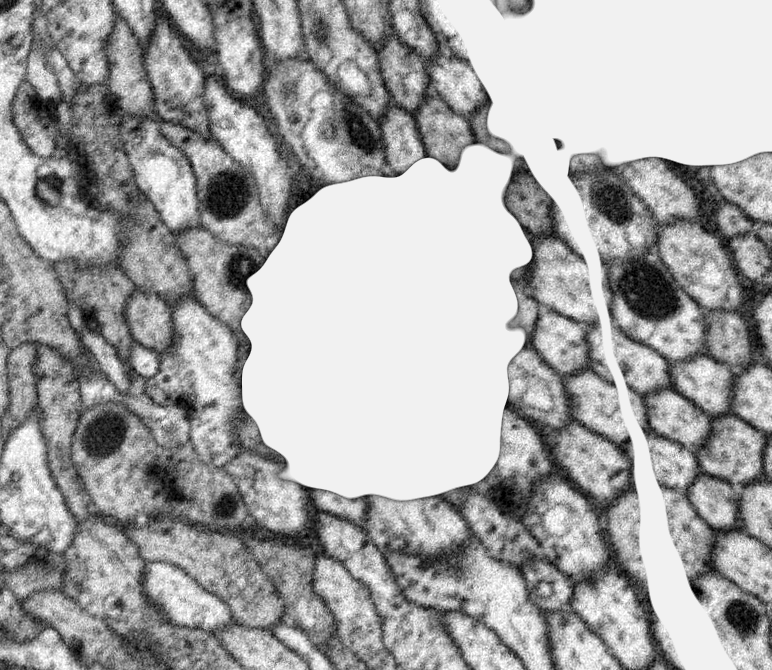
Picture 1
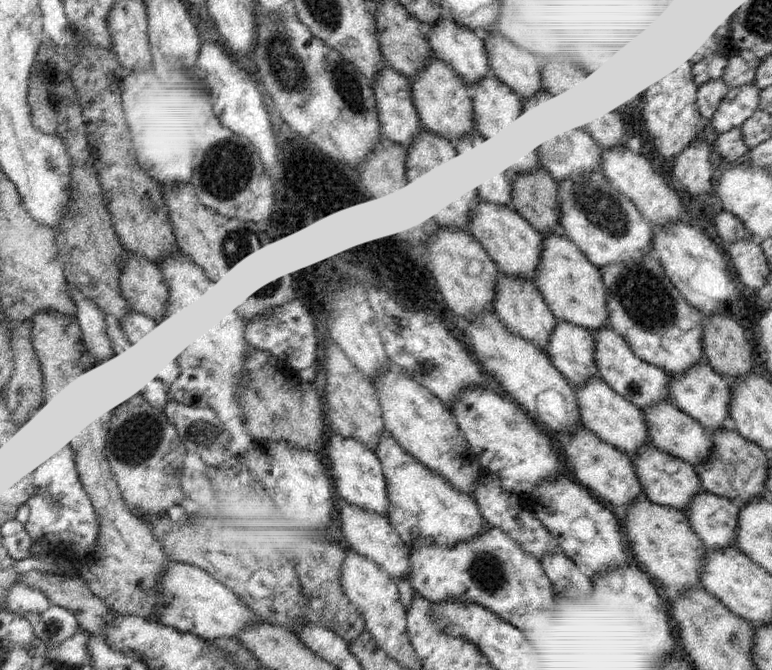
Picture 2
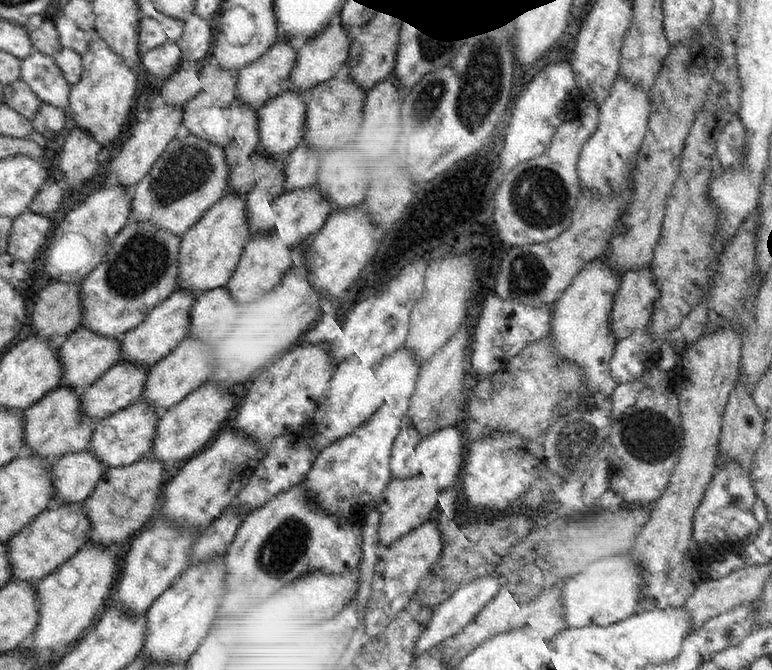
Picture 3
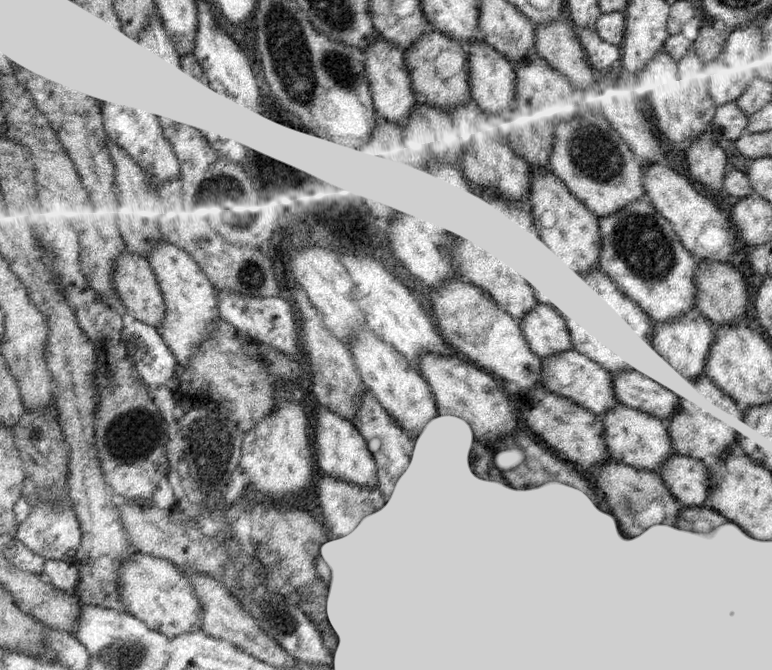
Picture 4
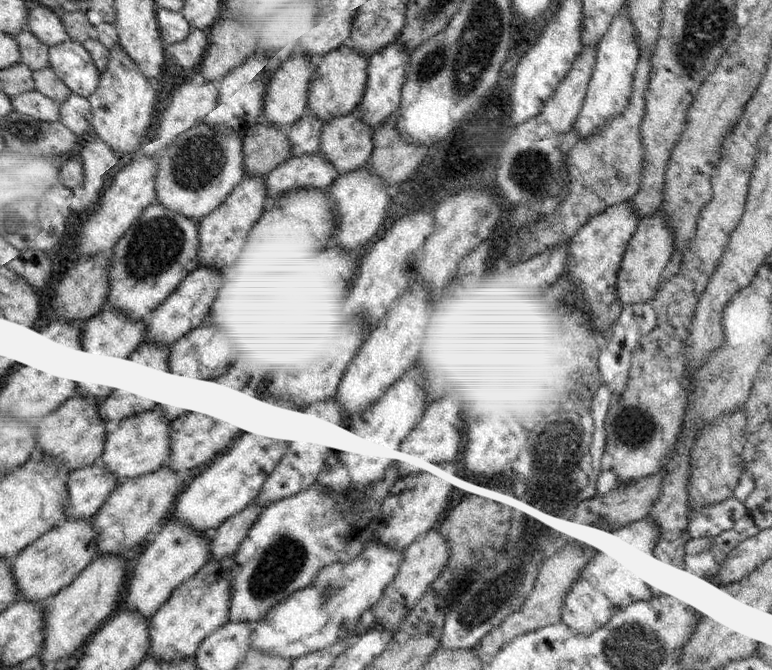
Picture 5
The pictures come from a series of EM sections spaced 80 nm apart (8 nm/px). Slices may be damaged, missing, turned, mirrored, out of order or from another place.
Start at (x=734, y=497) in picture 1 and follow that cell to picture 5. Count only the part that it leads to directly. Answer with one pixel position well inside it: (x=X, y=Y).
(x=87, y=489)

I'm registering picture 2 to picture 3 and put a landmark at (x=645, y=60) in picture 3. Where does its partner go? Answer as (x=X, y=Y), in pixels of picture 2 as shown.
(x=121, y=32)

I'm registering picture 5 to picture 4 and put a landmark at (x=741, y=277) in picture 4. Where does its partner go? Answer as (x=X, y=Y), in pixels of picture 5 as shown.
(x=51, y=287)

